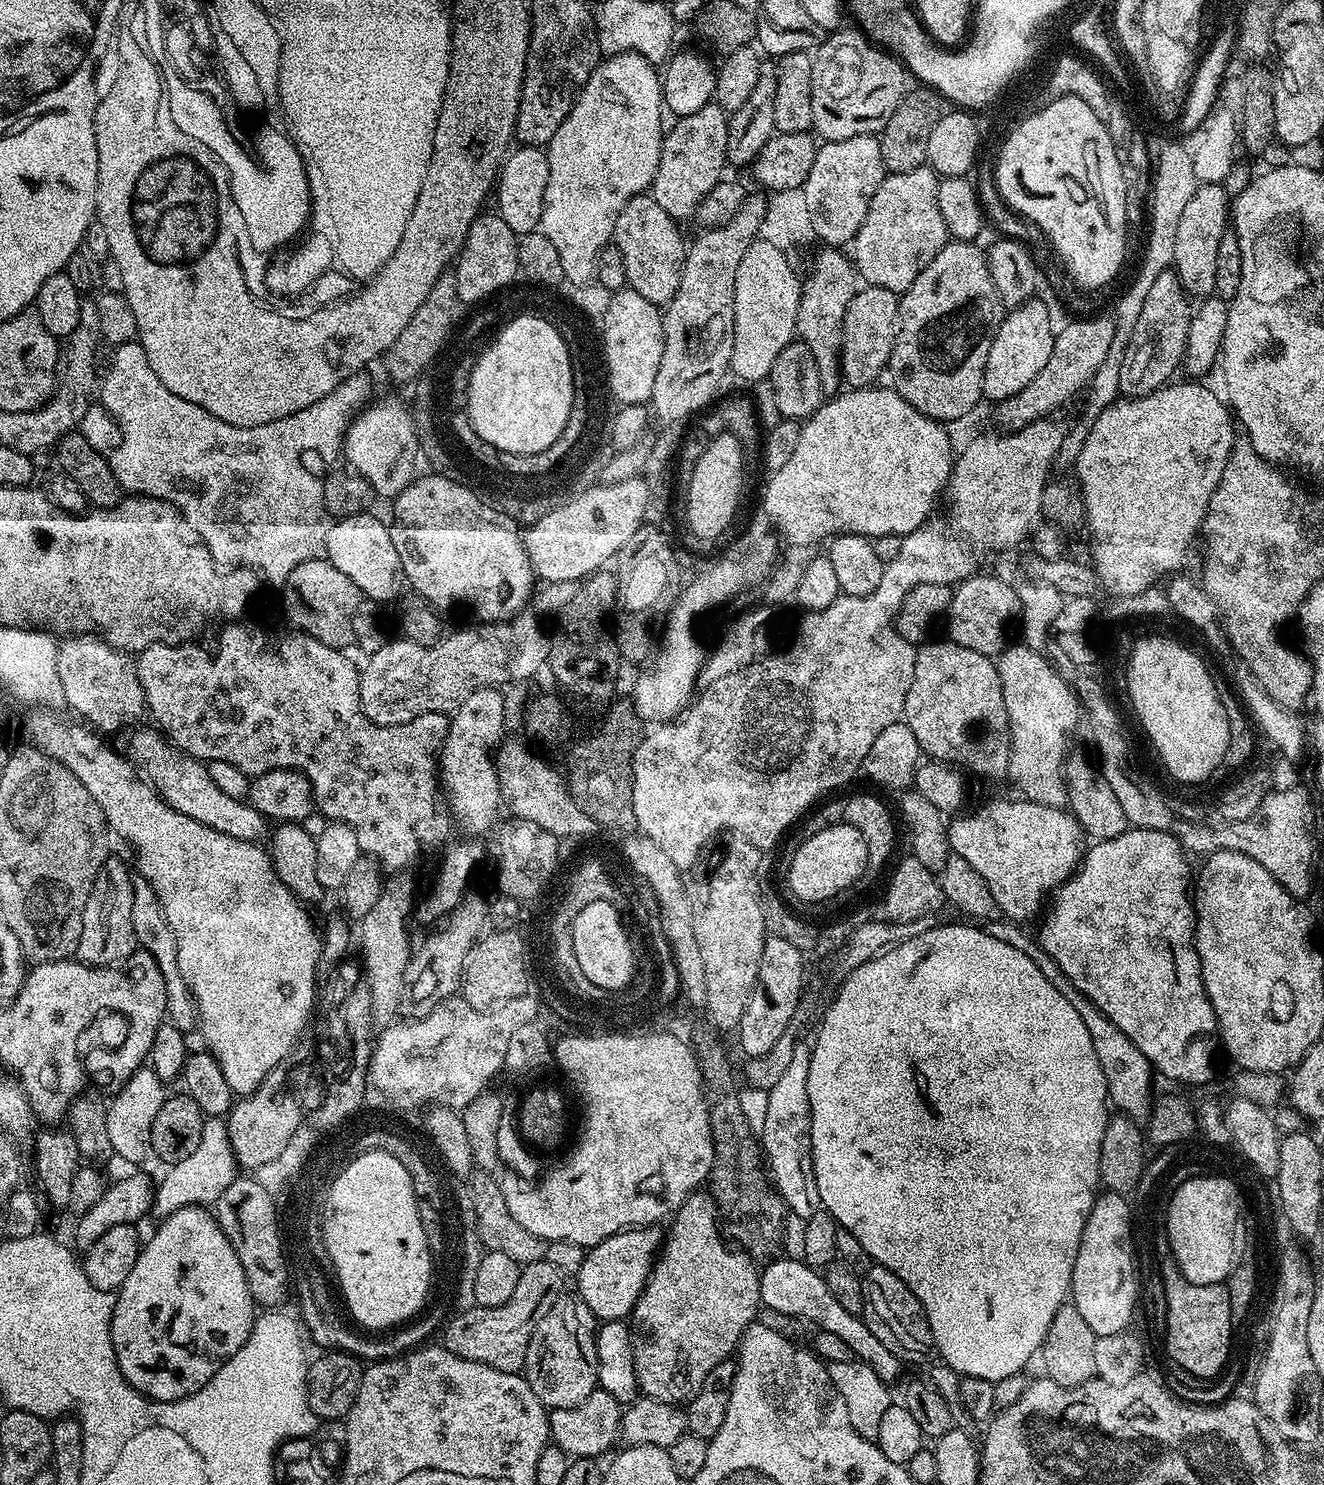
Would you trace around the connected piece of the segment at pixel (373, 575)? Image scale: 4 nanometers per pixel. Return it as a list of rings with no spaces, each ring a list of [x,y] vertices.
[[[367,512],[341,517],[335,521],[328,529],[326,558],[356,584],[363,597],[383,604],[392,599],[395,601],[402,594],[400,592],[406,581],[391,529],[385,521],[383,523],[372,515],[373,513]]]

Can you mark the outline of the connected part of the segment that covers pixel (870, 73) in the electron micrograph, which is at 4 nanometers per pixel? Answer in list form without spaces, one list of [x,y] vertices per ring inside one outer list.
[[[836,30],[824,43],[815,50],[812,62],[812,101],[814,102],[814,118],[812,128],[821,141],[845,140],[859,136],[876,136],[890,122],[890,114],[894,114],[903,87],[900,73],[900,61],[891,52],[873,44],[863,32],[853,30],[844,32]]]

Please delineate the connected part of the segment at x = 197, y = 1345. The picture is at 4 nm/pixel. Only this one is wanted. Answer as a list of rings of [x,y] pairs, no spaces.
[[[199,1204],[186,1205],[185,1208],[180,1208],[163,1217],[159,1223],[160,1229],[149,1240],[147,1237],[143,1241],[138,1258],[134,1262],[134,1270],[130,1270],[126,1282],[116,1292],[116,1305],[112,1315],[112,1345],[122,1374],[142,1395],[147,1396],[150,1400],[181,1400],[202,1390],[202,1386],[206,1386],[206,1382],[210,1382],[210,1378],[218,1374],[221,1366],[231,1356],[238,1354],[238,1350],[244,1345],[252,1329],[254,1301],[248,1289],[242,1262],[238,1262],[238,1254],[234,1254],[234,1246],[230,1246],[226,1234],[220,1228],[220,1223],[207,1207]]]

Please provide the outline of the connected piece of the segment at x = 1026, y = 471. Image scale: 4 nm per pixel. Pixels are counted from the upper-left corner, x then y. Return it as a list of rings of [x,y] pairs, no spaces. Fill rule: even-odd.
[[[1045,418],[1043,420],[1036,420],[1032,424],[1027,424],[1024,428],[1017,428],[1015,430],[1004,430],[1001,431],[1001,436],[976,436],[964,449],[959,449],[958,455],[955,457],[954,463],[952,465],[952,473],[950,478],[946,481],[946,492],[948,488],[948,517],[945,520],[936,520],[933,524],[928,524],[929,522],[921,523],[910,533],[909,536],[903,537],[901,545],[899,547],[899,553],[895,556],[895,559],[888,564],[884,565],[884,573],[882,574],[882,582],[878,582],[878,590],[874,590],[874,594],[866,594],[865,596],[845,596],[841,594],[834,602],[830,602],[830,606],[826,606],[826,610],[814,610],[813,612],[804,612],[801,615],[800,625],[796,628],[796,637],[792,640],[792,645],[789,648],[784,648],[781,652],[773,651],[771,654],[762,657],[761,660],[755,660],[750,666],[746,666],[746,670],[738,670],[738,674],[726,674],[726,678],[718,678],[718,682],[713,684],[703,685],[702,691],[693,699],[690,707],[677,719],[675,722],[664,722],[659,726],[653,727],[656,728],[652,733],[650,731],[645,735],[640,741],[637,749],[634,750],[632,758],[632,786],[636,789],[636,813],[638,813],[638,818],[640,819],[640,831],[644,832],[646,835],[649,835],[654,842],[658,842],[658,846],[662,850],[666,850],[666,854],[670,854],[670,860],[674,862],[674,866],[678,866],[681,870],[688,870],[688,867],[691,866],[692,861],[696,860],[700,856],[700,848],[704,848],[708,844],[708,839],[711,836],[716,836],[719,832],[732,832],[728,834],[735,834],[737,837],[749,840],[750,843],[758,849],[767,850],[767,848],[772,848],[780,840],[780,835],[815,802],[819,796],[824,796],[827,792],[832,792],[835,788],[840,788],[843,784],[848,784],[852,780],[852,775],[855,772],[859,773],[864,767],[864,759],[866,754],[870,754],[870,746],[874,746],[874,738],[878,738],[878,734],[882,734],[882,730],[886,730],[886,726],[897,723],[903,717],[904,714],[904,703],[906,702],[906,694],[910,694],[910,682],[914,682],[914,662],[916,661],[916,648],[910,643],[906,642],[902,638],[902,634],[898,634],[896,629],[896,615],[898,610],[902,606],[902,602],[906,598],[906,594],[910,594],[910,590],[914,590],[918,586],[923,584],[947,584],[949,586],[955,586],[961,584],[964,580],[968,580],[971,576],[977,575],[978,568],[976,568],[976,560],[983,558],[987,552],[1000,552],[1003,548],[1012,548],[1015,544],[1020,544],[1029,539],[1030,533],[1033,531],[1034,525],[1041,519],[1040,507],[1042,506],[1042,494],[1044,487],[1049,484],[1050,475],[1052,471],[1052,463],[1054,462],[1054,456],[1058,454],[1058,448],[1062,444],[1063,436],[1065,429],[1063,427],[1059,428],[1055,424],[1055,419]]]

